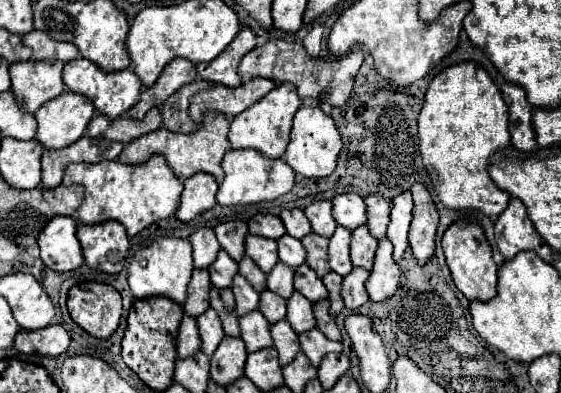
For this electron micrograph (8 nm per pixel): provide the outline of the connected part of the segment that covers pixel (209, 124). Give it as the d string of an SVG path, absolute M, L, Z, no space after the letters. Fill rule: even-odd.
M207 111L203 115L203 125L197 133L191 135L183 135L183 133L171 133L167 129L161 131L153 131L151 135L143 135L139 139L135 139L133 143L125 145L123 153L119 155L121 163L129 163L129 165L141 165L145 163L151 155L163 155L167 159L167 165L171 167L171 171L179 177L179 179L187 179L195 173L209 173L217 179L217 183L223 181L223 169L221 169L221 159L225 157L225 153L229 151L229 141L227 141L227 133L229 133L229 121L225 115L217 113L217 111Z

